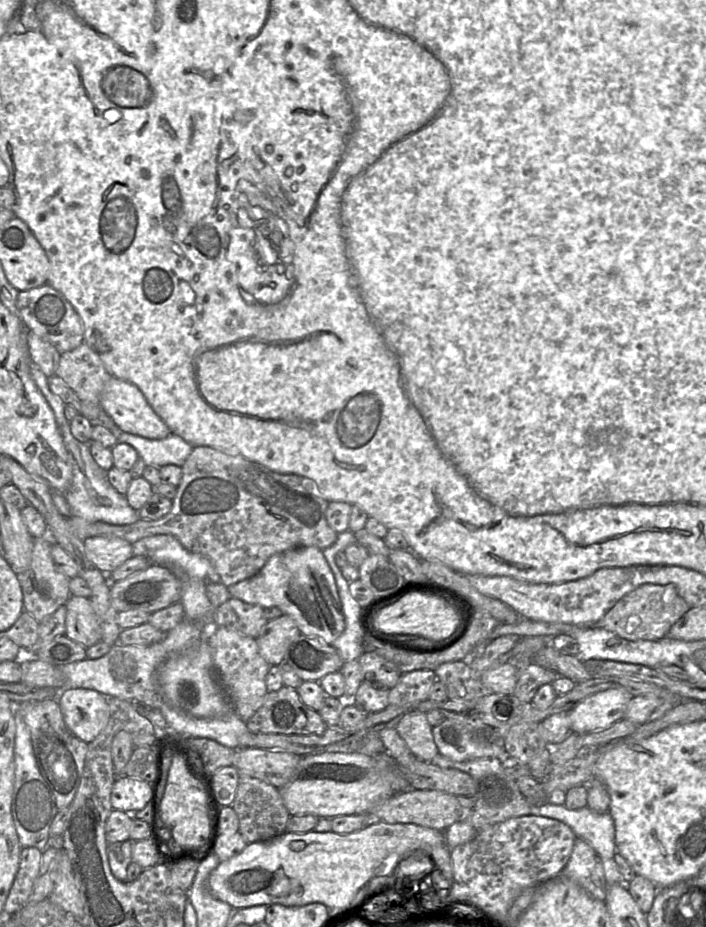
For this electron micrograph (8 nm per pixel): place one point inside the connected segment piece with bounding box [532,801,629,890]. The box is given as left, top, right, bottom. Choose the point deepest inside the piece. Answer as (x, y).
(598, 829)

